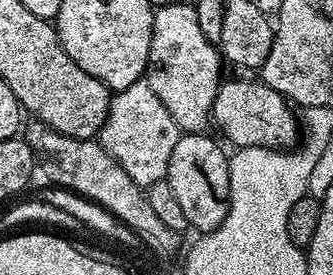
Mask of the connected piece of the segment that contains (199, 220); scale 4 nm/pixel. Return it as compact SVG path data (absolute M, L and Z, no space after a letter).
M206 132L183 133L173 149L173 153L169 156L168 171L165 178L169 183L169 187L173 187L173 195L185 215L188 226L192 230L199 229L195 231L198 231L200 234L211 233L217 227L221 227L221 223L227 214L227 198L229 197L228 154L226 152L223 154L224 146L218 140L215 142L213 138L207 136Z

